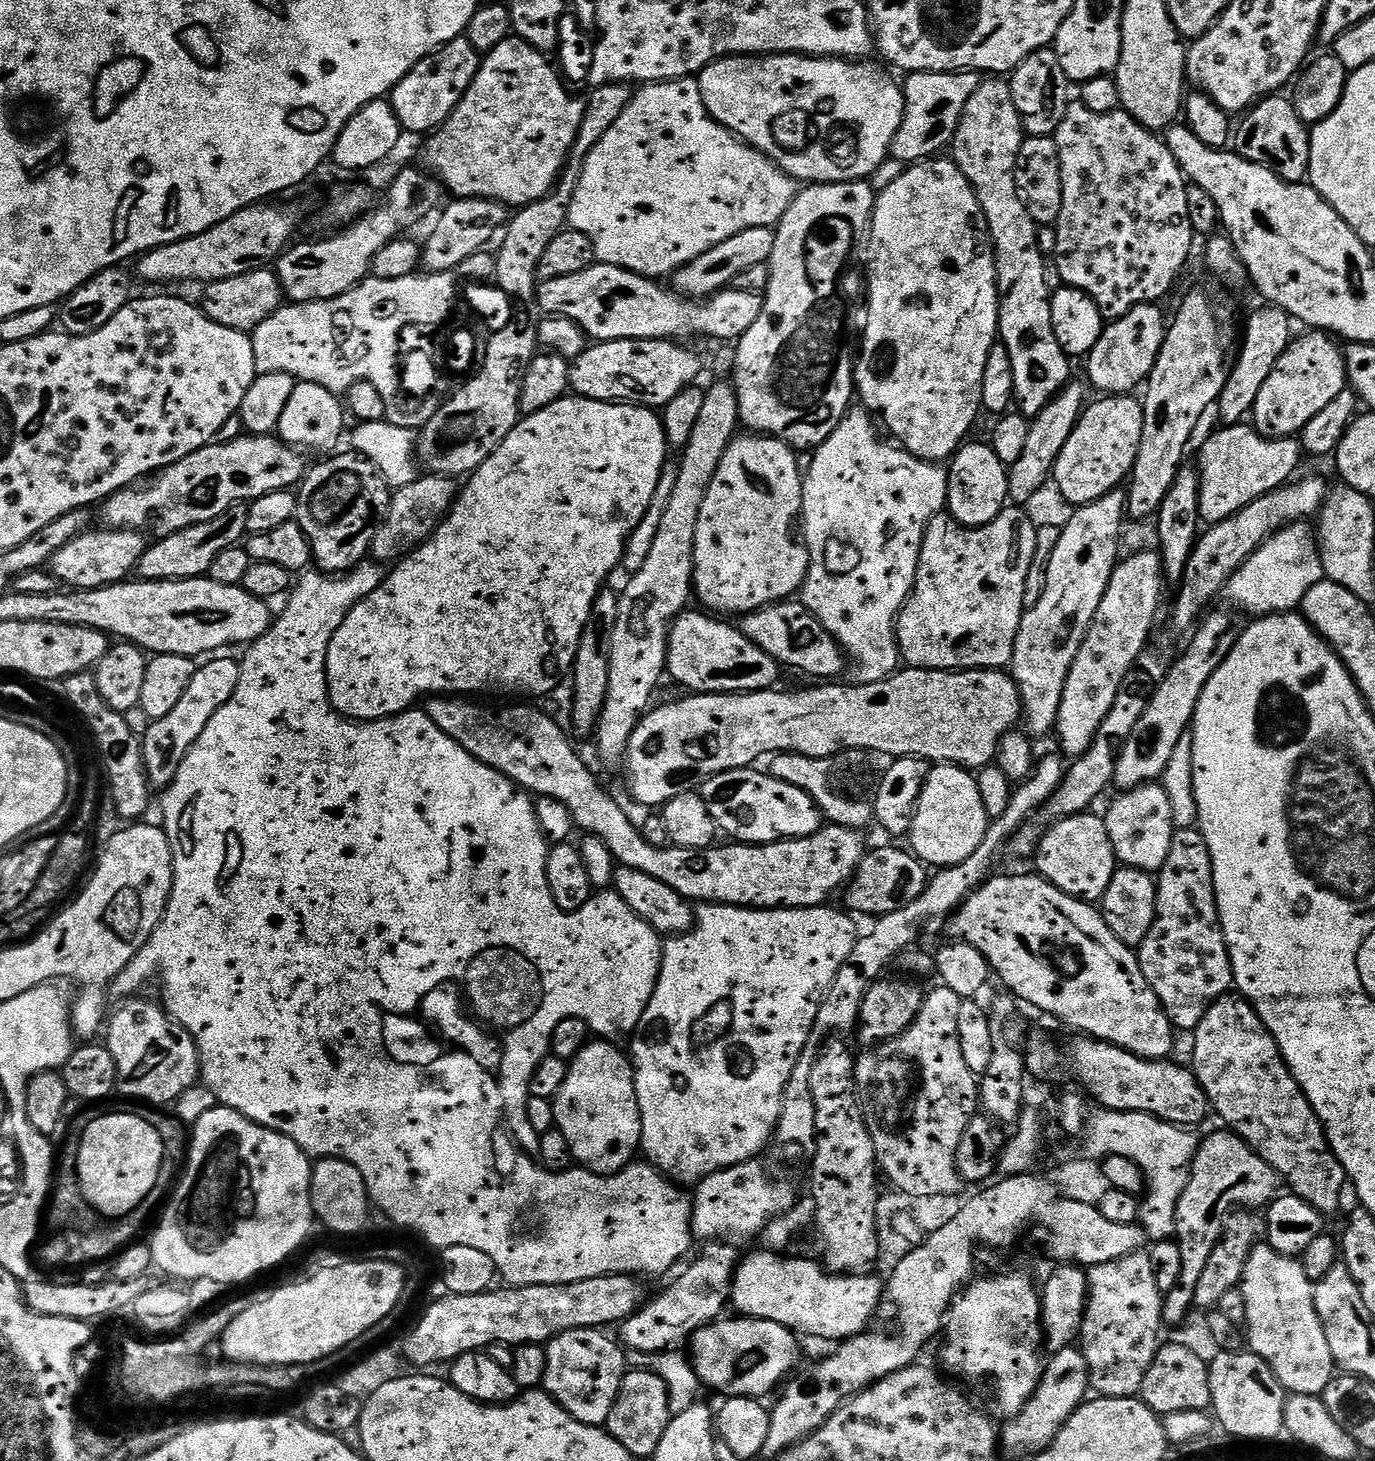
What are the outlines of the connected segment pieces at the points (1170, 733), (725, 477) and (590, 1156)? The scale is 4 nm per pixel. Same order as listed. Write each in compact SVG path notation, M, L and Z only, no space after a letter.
M1209 611L1201 619L1194 635L1187 641L1189 644L1184 657L1171 661L1163 680L1155 685L1156 693L1148 696L1144 714L1134 726L1132 736L1125 741L1123 751L1116 761L1114 784L1117 789L1139 788L1141 784L1159 781L1160 775L1171 766L1172 759L1180 748L1180 739L1183 736L1185 739L1192 724L1192 716L1196 712L1196 704L1204 692L1204 687L1240 638L1242 624L1236 621L1235 614L1216 611Z
M755 434L741 435L733 440L732 445L726 450L726 454L714 474L714 482L710 482L706 502L702 502L702 514L698 514L698 530L694 534L694 566L696 567L692 571L694 596L697 601L700 599L705 604L703 607L709 613L719 614L724 618L732 618L728 616L743 618L750 612L759 612L761 608L768 608L772 604L787 601L789 598L795 597L792 596L795 592L797 595L803 589L804 579L808 577L808 545L804 543L801 529L798 527L804 506L804 481L802 468L796 465L796 456L797 453L782 441L773 440L770 436Z
M589 1042L584 1045L575 1057L570 1060L566 1082L562 1090L554 1098L552 1109L556 1115L555 1127L570 1142L572 1159L579 1167L610 1176L624 1171L633 1163L635 1152L640 1148L642 1122L640 1121L640 1107L636 1097L636 1075L632 1073L632 1061L627 1055L619 1052L617 1045L612 1042Z

